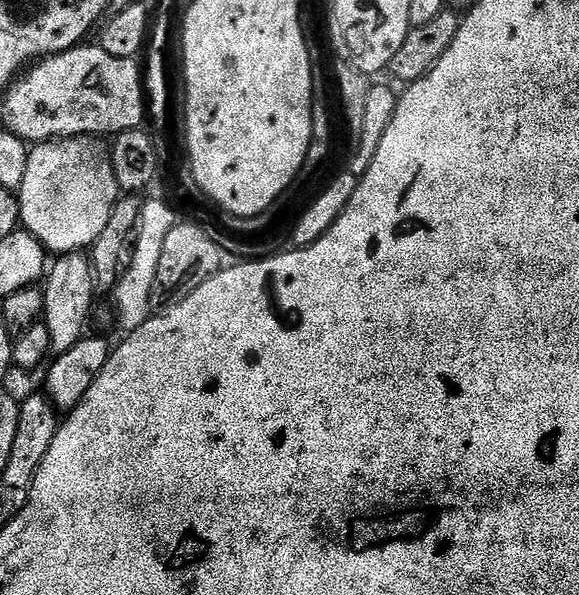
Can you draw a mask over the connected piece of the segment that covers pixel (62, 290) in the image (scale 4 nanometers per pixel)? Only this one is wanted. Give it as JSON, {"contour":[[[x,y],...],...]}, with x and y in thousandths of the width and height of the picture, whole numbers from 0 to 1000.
{"contour":[[[123,422],[117,429],[105,429],[81,450],[79,467],[73,476],[76,491],[76,526],[73,539],[79,553],[86,553],[86,580],[90,597],[98,598],[114,593],[126,580],[135,580],[135,573],[147,568],[152,550],[152,534],[159,529],[159,501],[169,496],[166,474],[159,464],[159,439],[150,427]]]}

